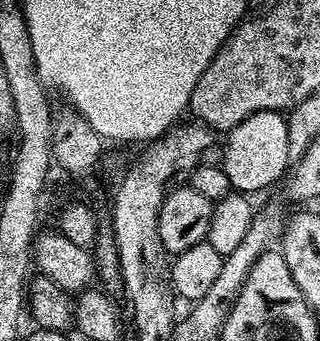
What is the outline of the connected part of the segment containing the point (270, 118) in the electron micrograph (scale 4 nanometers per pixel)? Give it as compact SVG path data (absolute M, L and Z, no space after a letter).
M259 112L246 118L227 133L222 167L233 189L240 194L253 194L285 179L290 168L288 155L288 122L281 113Z

